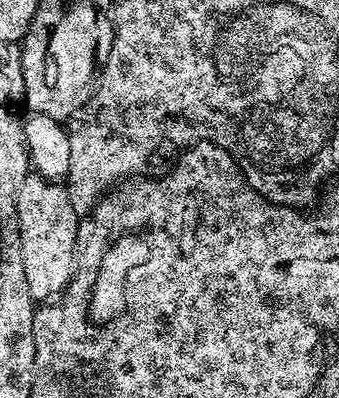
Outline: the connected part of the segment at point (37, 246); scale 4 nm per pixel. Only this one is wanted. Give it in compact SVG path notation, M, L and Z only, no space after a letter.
M33 171L27 173L24 183L20 183L20 191L16 191L16 215L28 291L35 302L49 302L57 298L74 277L80 215L72 211L72 199L68 199L65 184L48 181Z

